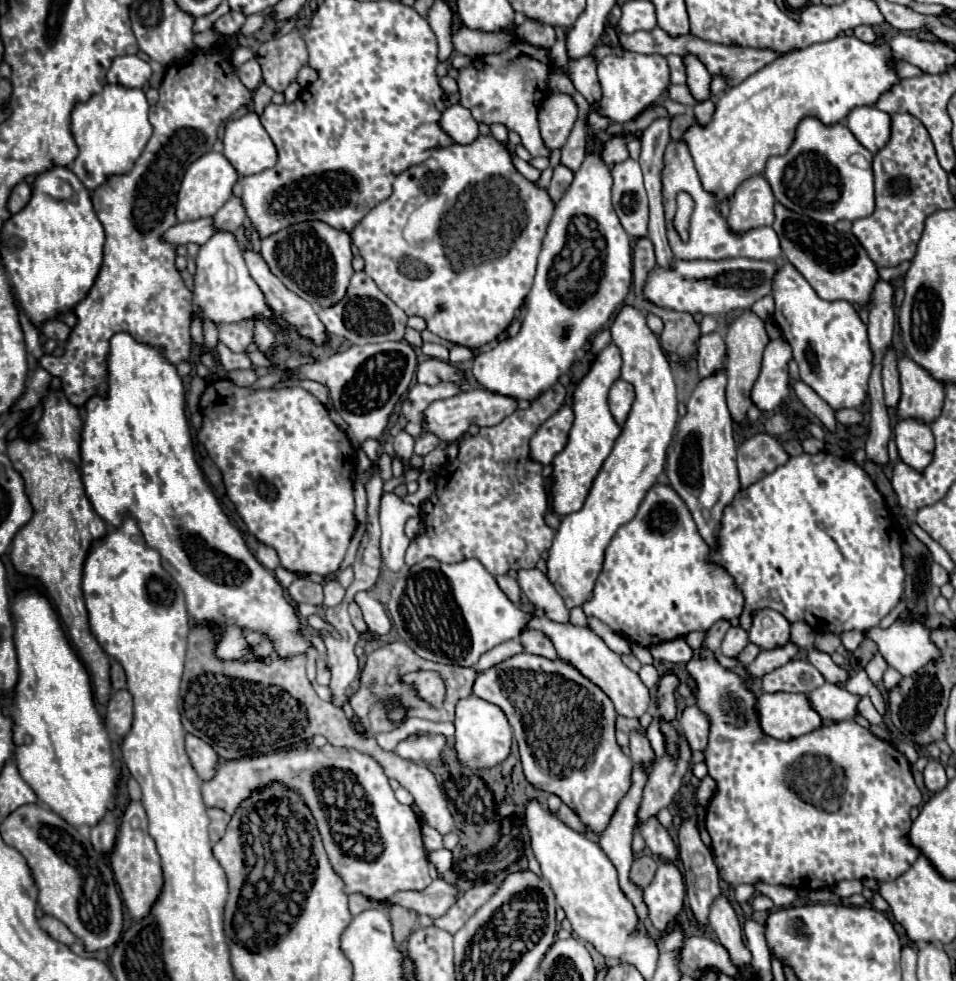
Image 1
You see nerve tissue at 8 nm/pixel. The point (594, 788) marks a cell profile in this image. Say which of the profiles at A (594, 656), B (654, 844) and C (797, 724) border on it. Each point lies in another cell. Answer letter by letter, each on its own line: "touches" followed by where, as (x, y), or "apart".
A: touches (591, 681)
B: apart
C: apart

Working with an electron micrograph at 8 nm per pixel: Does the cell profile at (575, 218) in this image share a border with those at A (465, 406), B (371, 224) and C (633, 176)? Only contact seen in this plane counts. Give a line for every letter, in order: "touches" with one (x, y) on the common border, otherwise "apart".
A: touches (501, 393)
B: touches (540, 252)
C: touches (614, 208)

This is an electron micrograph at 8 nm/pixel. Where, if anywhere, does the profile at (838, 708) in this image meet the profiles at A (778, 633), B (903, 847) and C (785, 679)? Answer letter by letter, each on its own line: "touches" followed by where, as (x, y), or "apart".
A: apart
B: touches (844, 720)
C: touches (817, 688)

